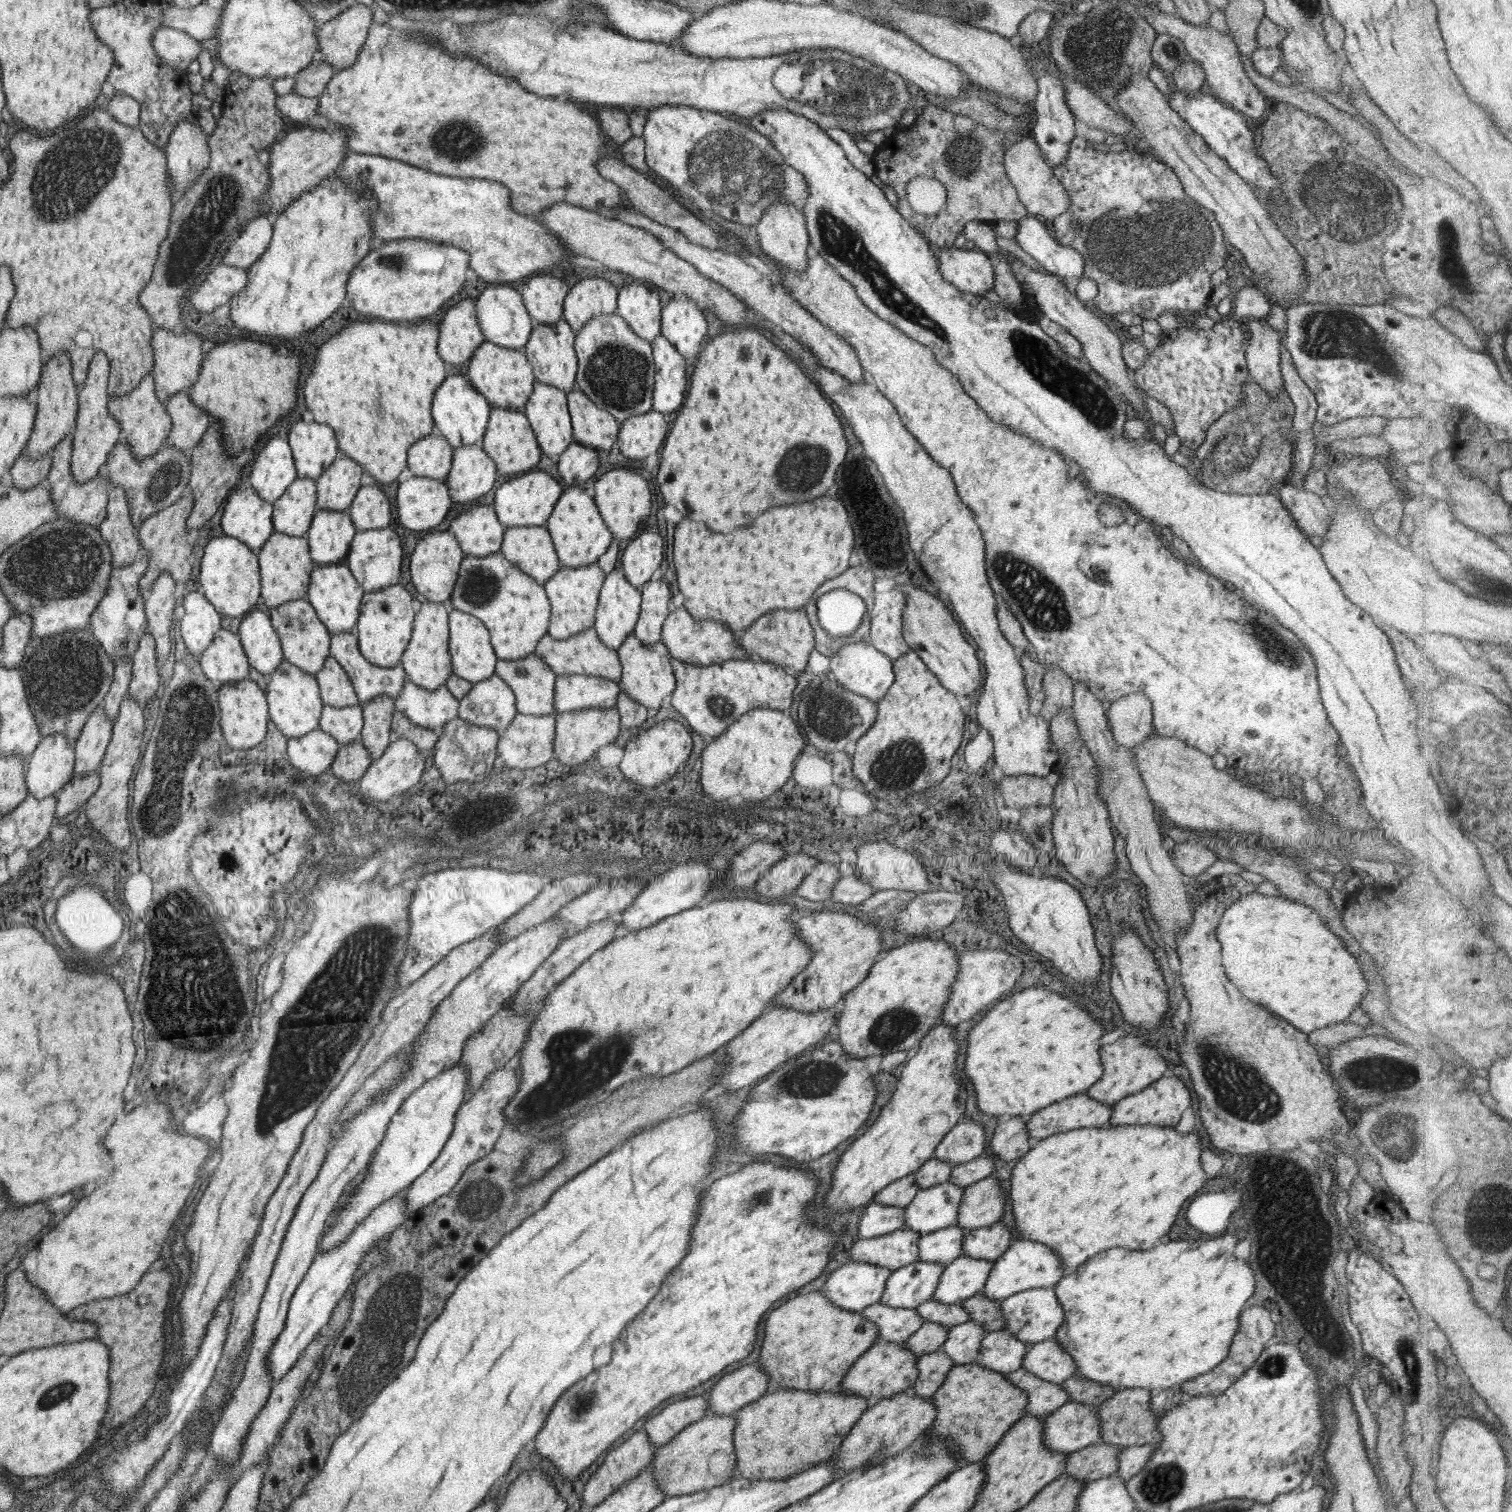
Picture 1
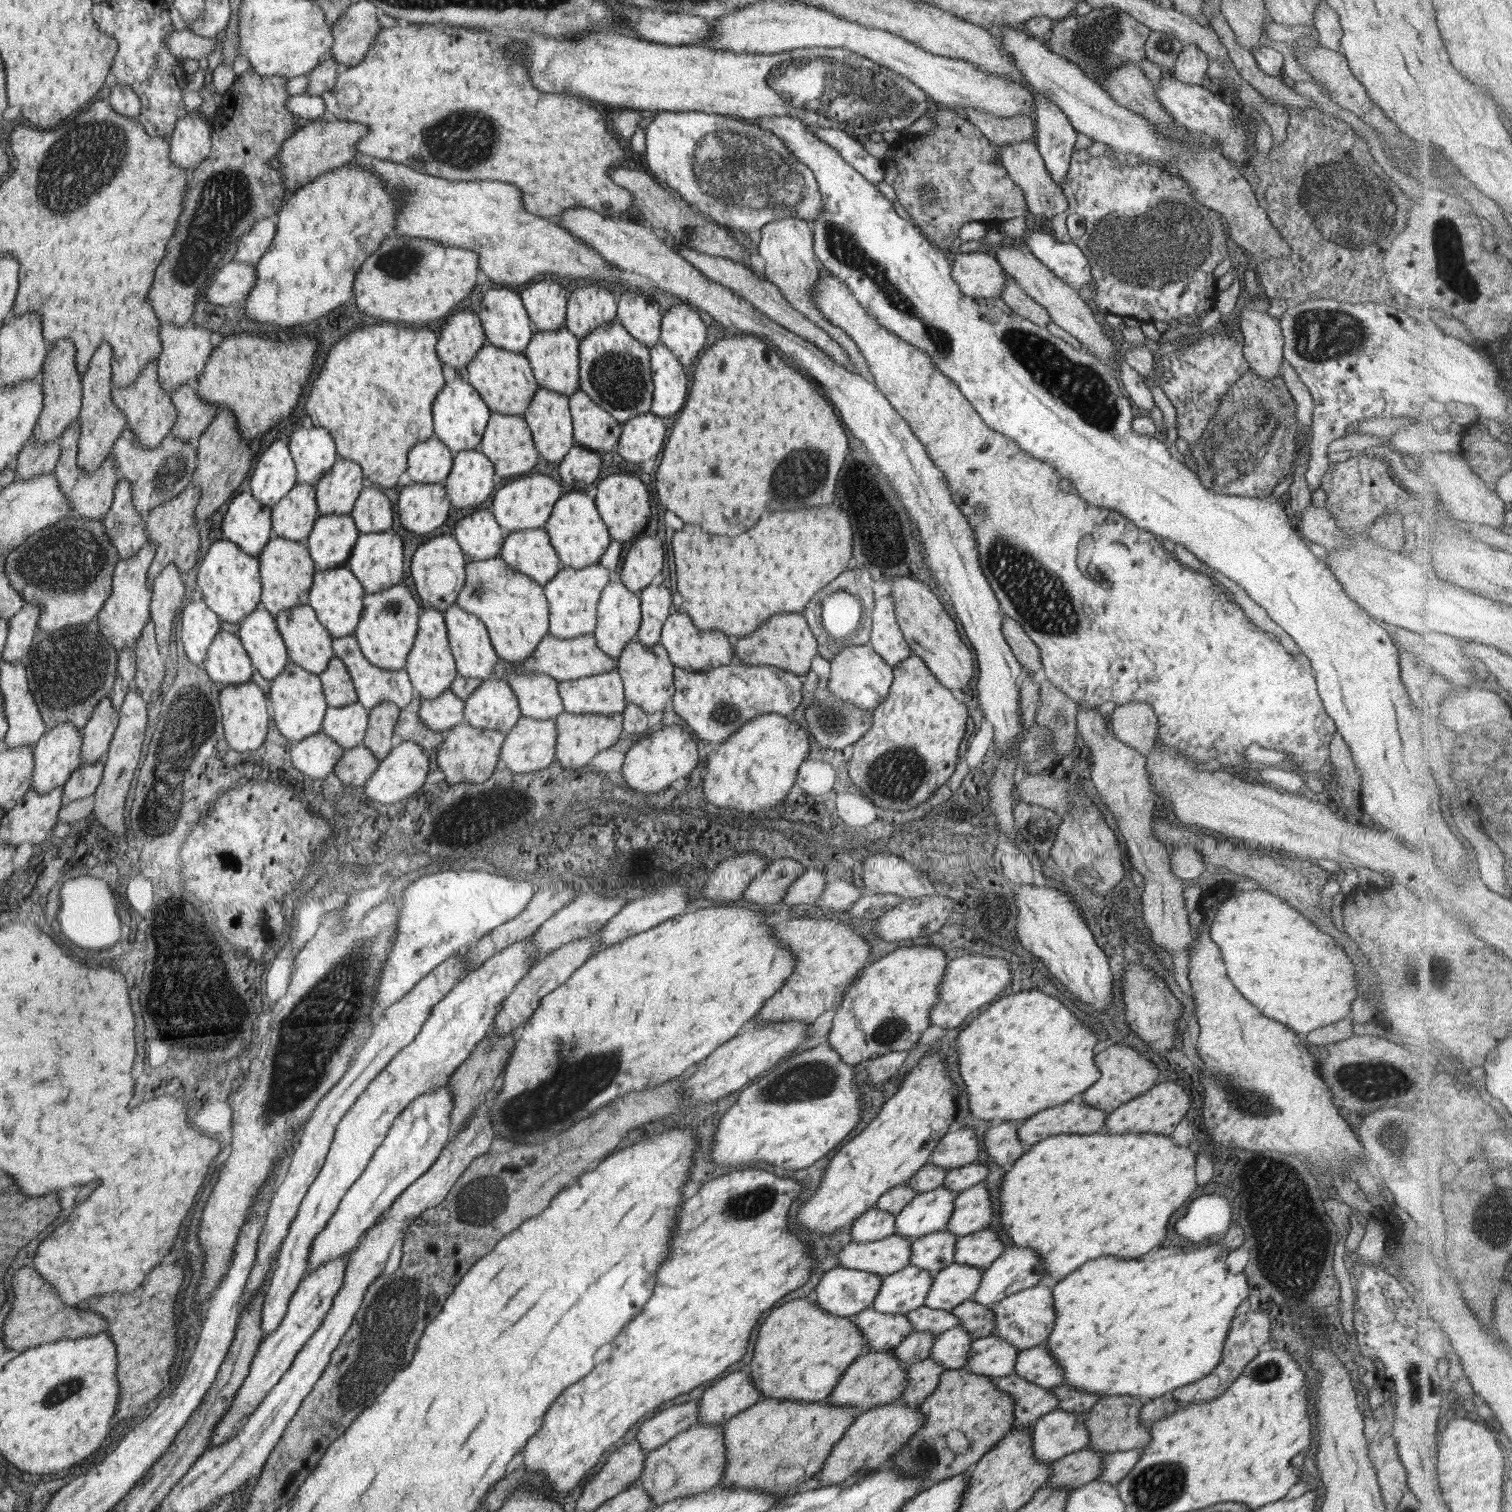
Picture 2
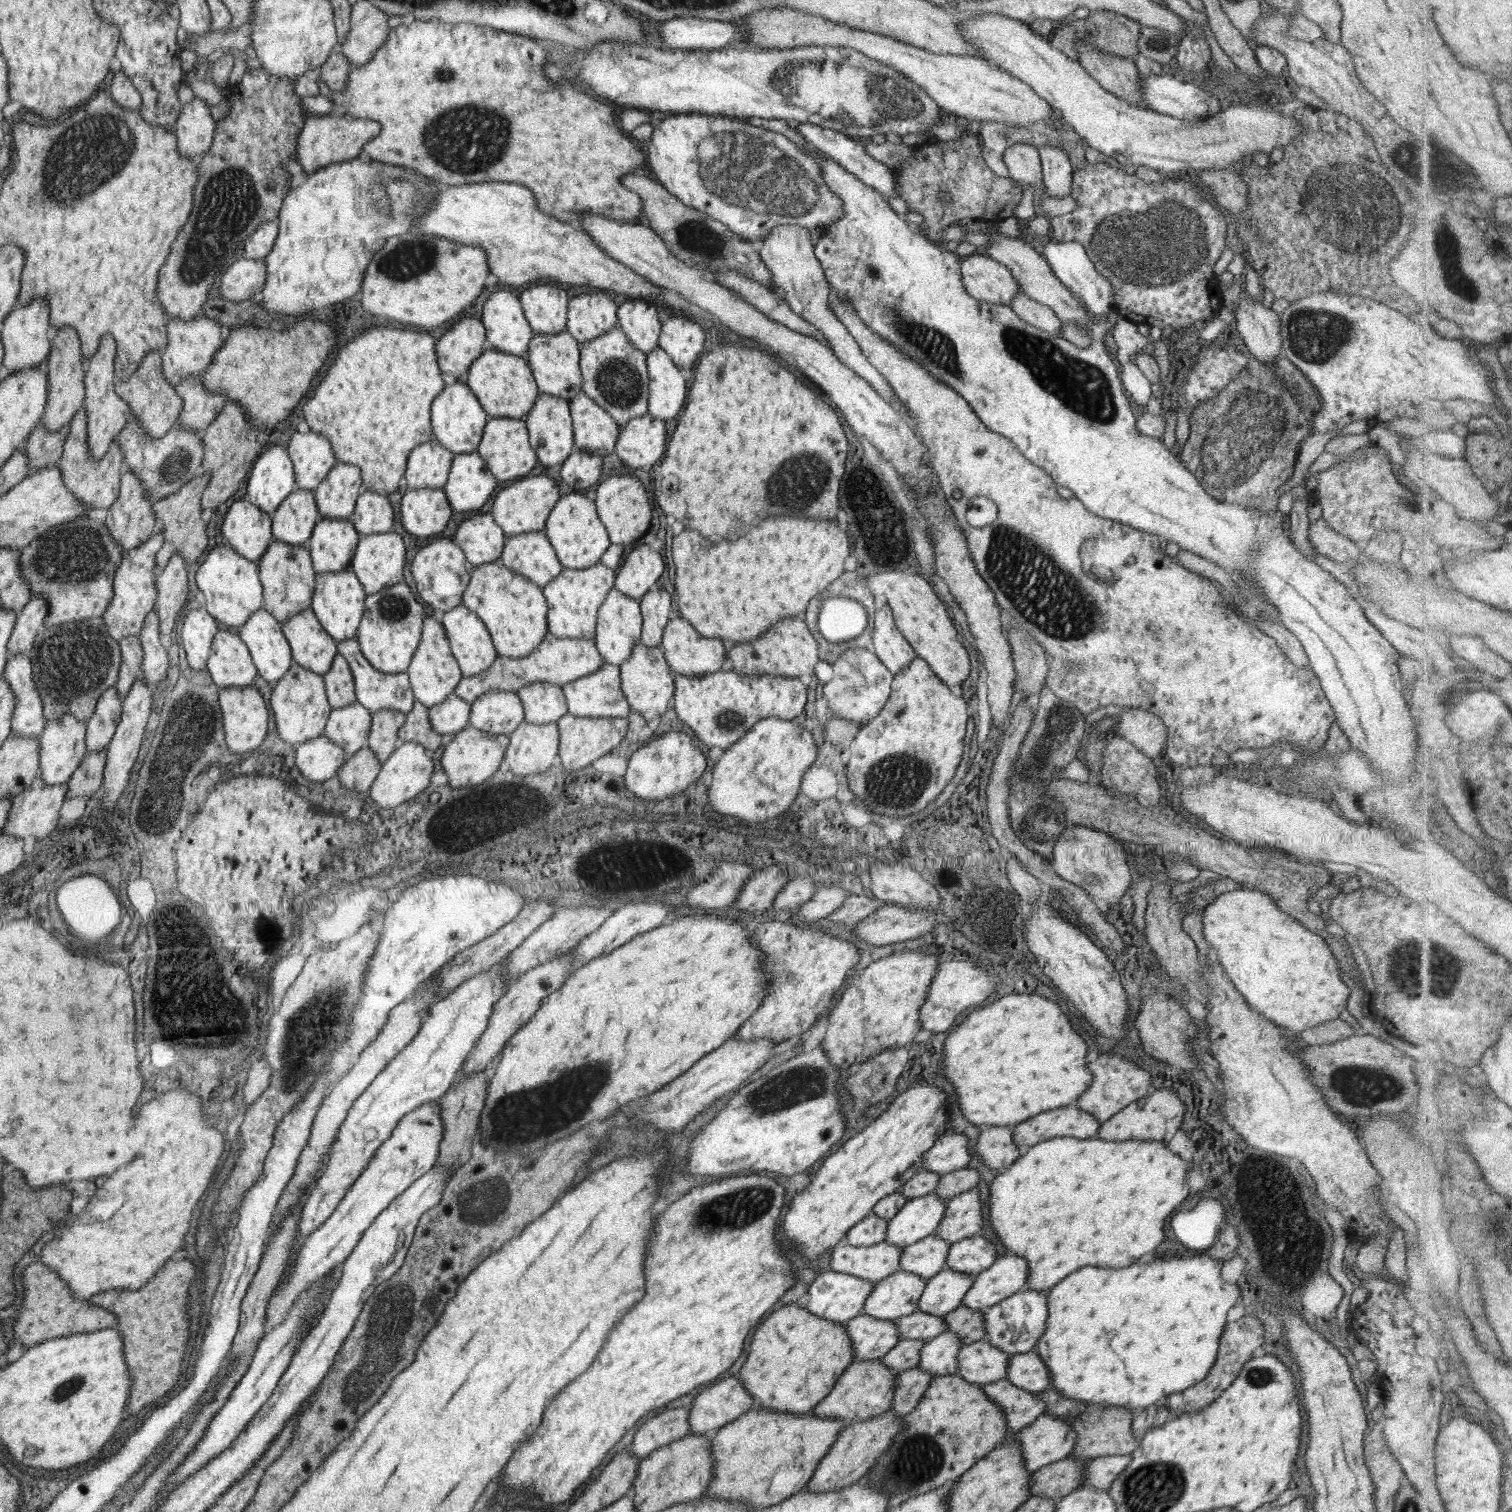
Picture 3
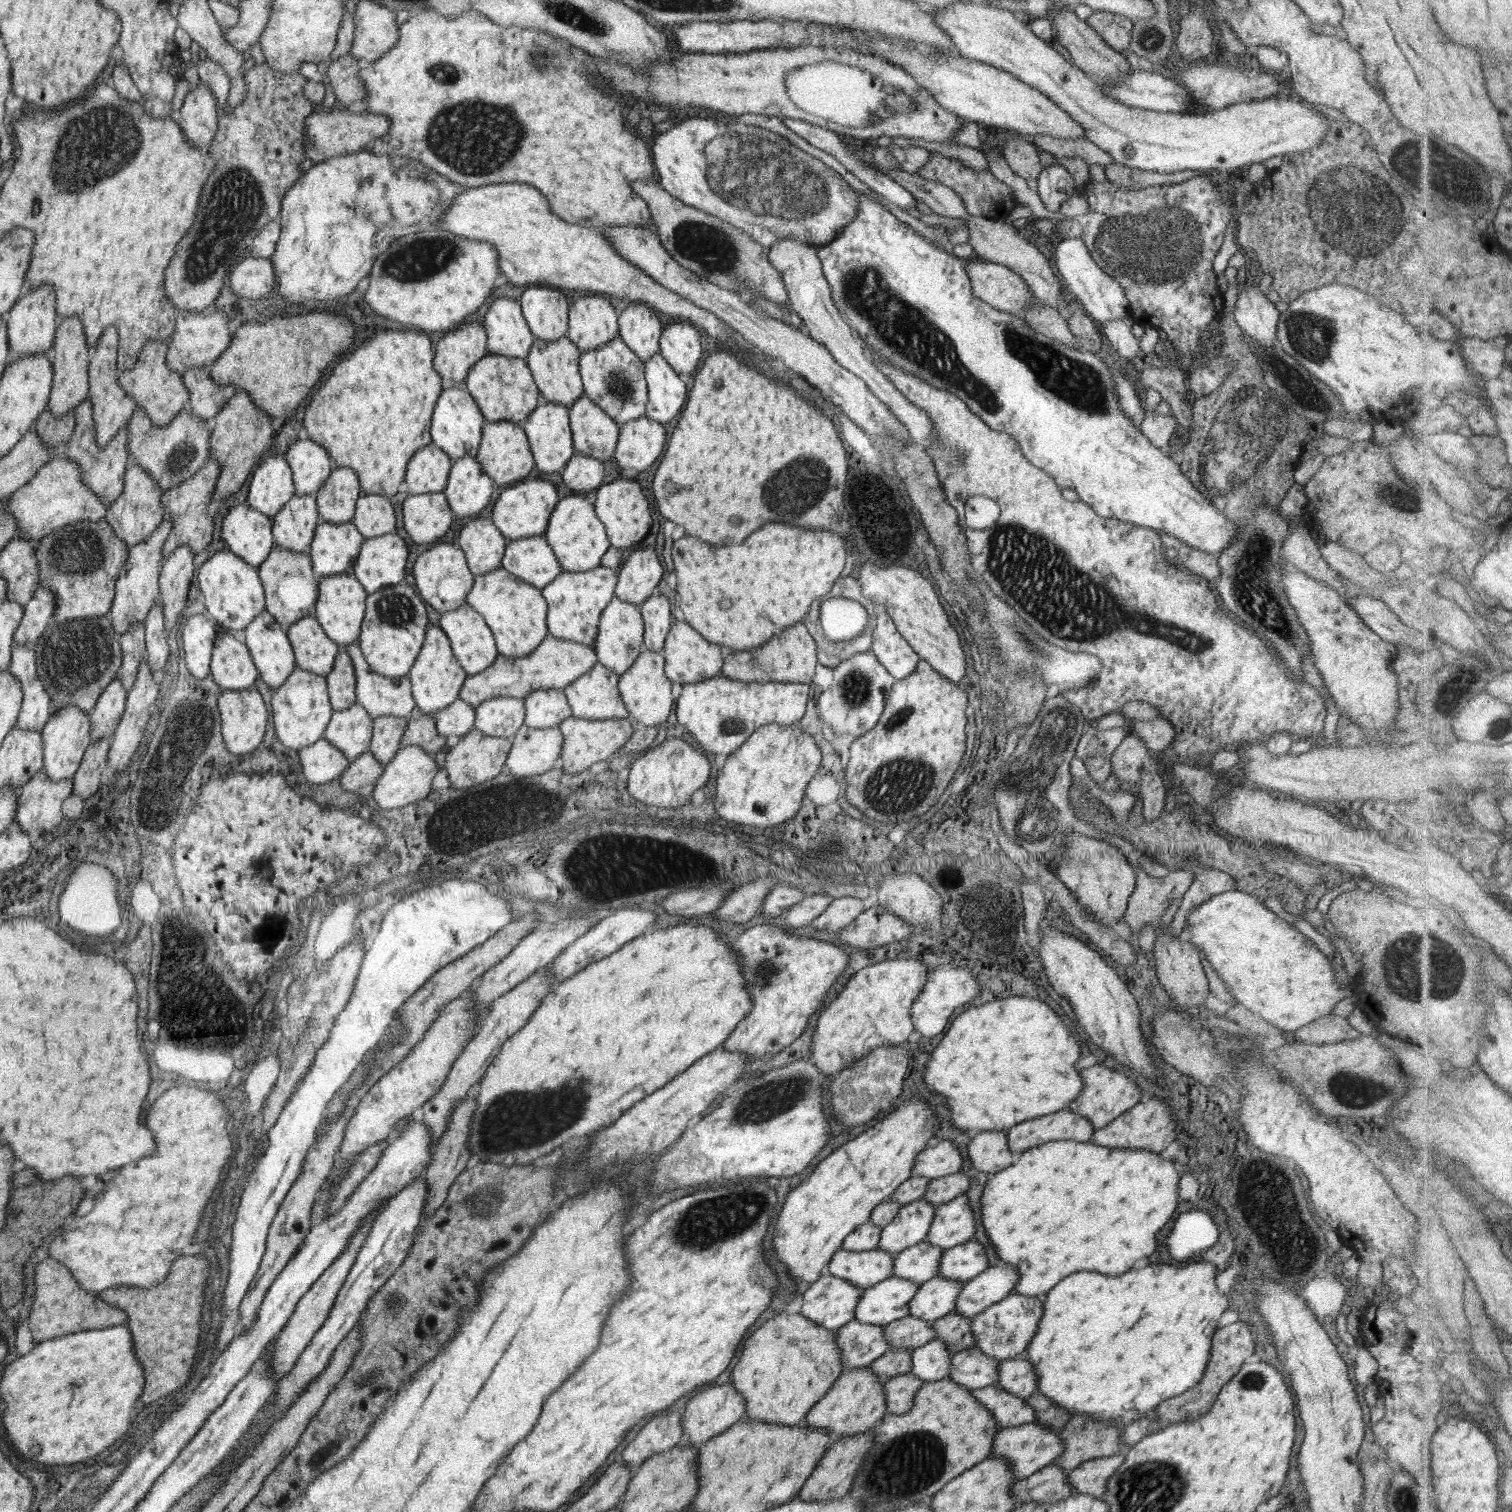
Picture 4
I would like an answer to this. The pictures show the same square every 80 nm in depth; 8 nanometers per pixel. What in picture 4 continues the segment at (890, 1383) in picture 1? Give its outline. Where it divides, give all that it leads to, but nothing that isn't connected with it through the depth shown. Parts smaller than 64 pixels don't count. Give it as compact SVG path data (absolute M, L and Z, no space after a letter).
M868 1366L844 1370L835 1379L827 1393L809 1410L803 1422L811 1429L823 1429L831 1435L831 1440L841 1437L853 1437L873 1429L887 1413L883 1382Z

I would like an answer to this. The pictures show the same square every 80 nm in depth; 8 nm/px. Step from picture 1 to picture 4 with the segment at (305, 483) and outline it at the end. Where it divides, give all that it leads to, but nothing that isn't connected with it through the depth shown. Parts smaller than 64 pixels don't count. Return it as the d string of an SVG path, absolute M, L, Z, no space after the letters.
M298 495L289 499L284 506L274 514L273 538L277 546L293 552L307 551L317 526L317 511L314 496Z

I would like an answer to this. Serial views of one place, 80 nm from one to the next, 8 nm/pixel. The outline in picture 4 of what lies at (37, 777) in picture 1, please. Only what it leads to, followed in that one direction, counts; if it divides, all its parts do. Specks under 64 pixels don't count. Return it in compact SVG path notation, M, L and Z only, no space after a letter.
M65 705L62 709L51 712L51 717L40 730L43 742L43 769L53 781L71 779L83 760L90 740L90 720L88 715L75 705Z

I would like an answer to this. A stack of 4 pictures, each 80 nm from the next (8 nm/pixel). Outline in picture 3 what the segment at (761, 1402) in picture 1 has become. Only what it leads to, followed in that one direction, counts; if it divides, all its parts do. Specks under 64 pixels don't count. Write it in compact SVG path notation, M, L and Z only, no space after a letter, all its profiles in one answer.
M751 1407L737 1419L710 1434L709 1448L713 1472L708 1487L701 1495L708 1493L720 1500L744 1502L755 1511L783 1502L793 1496L793 1493L799 1493L805 1488L817 1464L827 1454L842 1429L843 1424L839 1419L819 1419L810 1411L795 1415L795 1412L775 1412Z

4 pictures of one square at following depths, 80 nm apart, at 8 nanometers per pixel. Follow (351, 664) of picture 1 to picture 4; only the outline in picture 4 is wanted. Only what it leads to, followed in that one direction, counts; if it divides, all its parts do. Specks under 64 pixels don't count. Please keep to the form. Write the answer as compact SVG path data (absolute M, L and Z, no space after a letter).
M348 644L344 650L352 659L356 675L356 702L363 707L371 718L378 716L399 716L406 717L416 707L416 701L412 698L411 679L405 675L401 677L387 677L375 674L363 657L360 647Z

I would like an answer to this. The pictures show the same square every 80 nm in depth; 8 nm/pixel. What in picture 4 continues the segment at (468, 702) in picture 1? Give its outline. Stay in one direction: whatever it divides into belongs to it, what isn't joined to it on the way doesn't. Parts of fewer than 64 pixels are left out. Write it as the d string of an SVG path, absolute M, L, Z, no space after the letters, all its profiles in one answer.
M498 696L475 708L475 725L485 736L513 737L524 724L524 699Z

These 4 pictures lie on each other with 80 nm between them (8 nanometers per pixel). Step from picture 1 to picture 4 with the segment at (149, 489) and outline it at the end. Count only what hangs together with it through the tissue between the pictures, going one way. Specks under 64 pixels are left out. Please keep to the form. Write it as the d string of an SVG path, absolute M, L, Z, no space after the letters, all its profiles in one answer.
M186 406L167 426L155 428L152 424L146 412L136 407L124 427L127 433L128 456L130 462L151 474L159 490L164 493L172 486L179 485L181 481L187 481L204 466L209 454L210 423L194 415Z

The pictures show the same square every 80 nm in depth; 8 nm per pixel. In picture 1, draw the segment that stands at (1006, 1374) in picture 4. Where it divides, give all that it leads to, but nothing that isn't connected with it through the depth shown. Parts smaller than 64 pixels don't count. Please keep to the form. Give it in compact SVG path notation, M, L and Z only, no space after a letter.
M1054 1337L1030 1345L1019 1367L1053 1384L1060 1384L1074 1374L1072 1358Z

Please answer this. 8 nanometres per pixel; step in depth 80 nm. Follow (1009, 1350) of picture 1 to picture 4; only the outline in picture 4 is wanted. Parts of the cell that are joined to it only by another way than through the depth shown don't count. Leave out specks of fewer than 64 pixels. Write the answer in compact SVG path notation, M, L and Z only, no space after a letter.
M973 1345L951 1355L947 1378L967 1391L981 1389L996 1381L998 1362Z

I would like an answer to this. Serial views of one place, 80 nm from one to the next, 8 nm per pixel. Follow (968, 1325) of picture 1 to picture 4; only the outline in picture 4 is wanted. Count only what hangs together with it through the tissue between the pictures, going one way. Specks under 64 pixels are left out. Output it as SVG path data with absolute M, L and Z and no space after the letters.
M932 1338L910 1352L909 1374L923 1382L933 1382L948 1376L951 1354L944 1342Z

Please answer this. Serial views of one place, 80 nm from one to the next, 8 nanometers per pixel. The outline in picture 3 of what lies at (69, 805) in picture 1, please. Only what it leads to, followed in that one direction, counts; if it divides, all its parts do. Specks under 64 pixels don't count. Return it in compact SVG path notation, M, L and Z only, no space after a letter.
M104 749L85 754L79 768L66 782L68 786L67 798L84 797L91 800L95 790L102 783L105 759Z

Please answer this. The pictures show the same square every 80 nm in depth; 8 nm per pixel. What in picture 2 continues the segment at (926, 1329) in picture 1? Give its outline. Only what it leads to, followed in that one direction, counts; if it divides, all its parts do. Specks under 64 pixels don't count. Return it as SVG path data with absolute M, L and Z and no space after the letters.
M926 1330L925 1332L909 1333L894 1349L892 1354L900 1362L902 1367L915 1364L920 1360L928 1358L928 1354L937 1334Z

